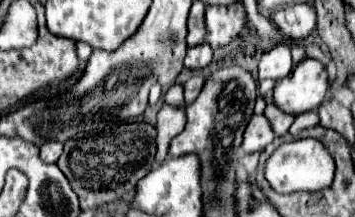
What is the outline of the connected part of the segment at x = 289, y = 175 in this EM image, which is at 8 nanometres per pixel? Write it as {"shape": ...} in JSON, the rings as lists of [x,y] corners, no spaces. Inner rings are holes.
{"shape":[[[301,138],[301,140],[281,144],[265,166],[265,178],[281,194],[291,194],[297,190],[315,192],[327,188],[333,182],[333,172],[335,172],[335,162],[331,154],[315,138]]]}

